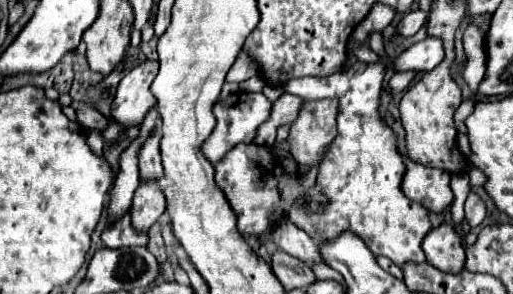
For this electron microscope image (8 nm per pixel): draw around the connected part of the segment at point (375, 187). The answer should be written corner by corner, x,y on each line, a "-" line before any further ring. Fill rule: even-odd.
355,62
347,70
335,72
327,78
297,78
283,86
285,92
297,94
305,100
339,100
339,134
317,174
317,184
327,198
327,206
317,214
310,212
301,199
291,207
288,218
317,240
335,238
343,230
357,232
375,256
387,256
397,266
403,266
405,262
425,262
421,242
431,230
431,222
427,210
409,200
401,190
405,160
397,148
395,132
379,114
385,70
385,64

